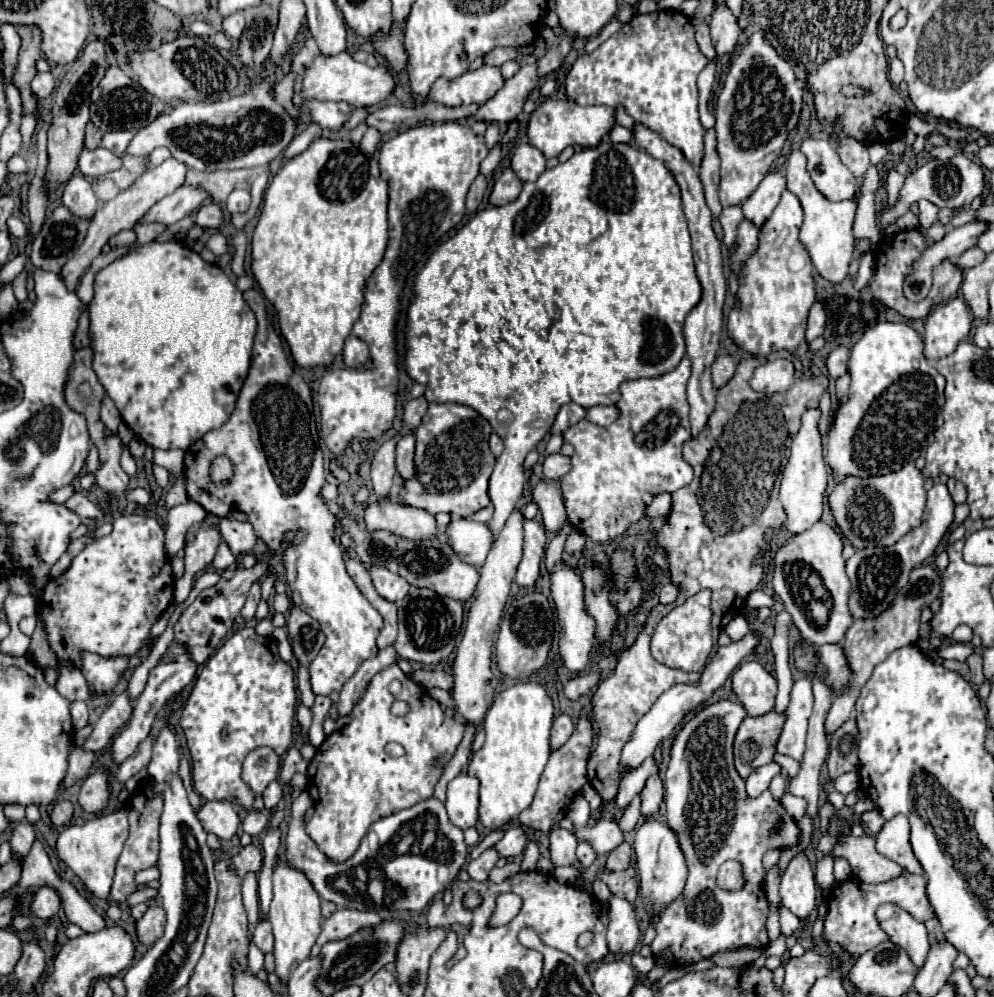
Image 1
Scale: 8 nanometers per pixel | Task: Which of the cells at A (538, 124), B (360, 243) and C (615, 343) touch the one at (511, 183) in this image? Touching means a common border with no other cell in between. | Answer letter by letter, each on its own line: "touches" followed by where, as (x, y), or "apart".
A: apart
B: apart
C: touches (509, 201)

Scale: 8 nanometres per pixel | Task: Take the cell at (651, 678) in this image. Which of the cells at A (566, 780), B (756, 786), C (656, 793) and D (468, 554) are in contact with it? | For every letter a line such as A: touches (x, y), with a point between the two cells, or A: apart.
A: touches (591, 749)
B: apart
C: apart
D: apart

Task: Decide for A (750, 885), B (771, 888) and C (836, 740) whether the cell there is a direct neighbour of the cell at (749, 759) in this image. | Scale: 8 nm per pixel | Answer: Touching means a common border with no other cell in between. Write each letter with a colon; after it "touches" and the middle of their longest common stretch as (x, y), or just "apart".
A: touches (733, 749)
B: apart
C: apart

